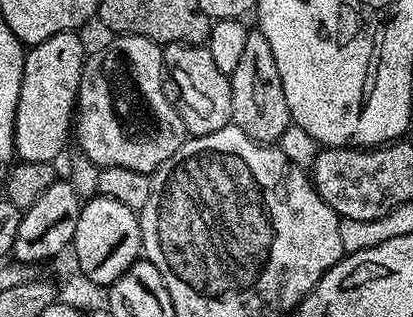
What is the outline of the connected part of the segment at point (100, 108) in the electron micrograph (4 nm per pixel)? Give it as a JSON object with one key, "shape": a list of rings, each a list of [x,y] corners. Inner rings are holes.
{"shape":[[[123,34],[113,39],[111,46],[89,55],[82,66],[78,101],[76,103],[76,138],[81,153],[92,160],[99,168],[104,166],[119,166],[132,168],[132,172],[153,174],[172,156],[187,140],[186,129],[178,114],[178,107],[166,95],[162,87],[164,82],[164,67],[162,65],[162,46],[148,40],[144,36]]]}

